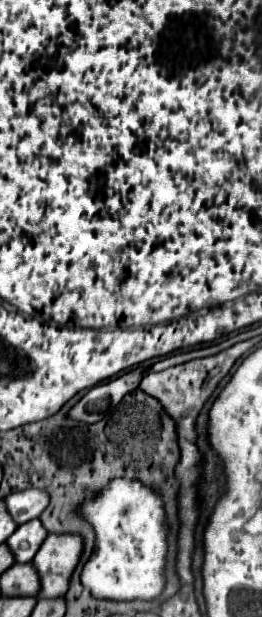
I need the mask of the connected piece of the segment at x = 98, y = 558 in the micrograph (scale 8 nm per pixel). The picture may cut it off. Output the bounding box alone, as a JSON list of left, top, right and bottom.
[78,480,166,600]

